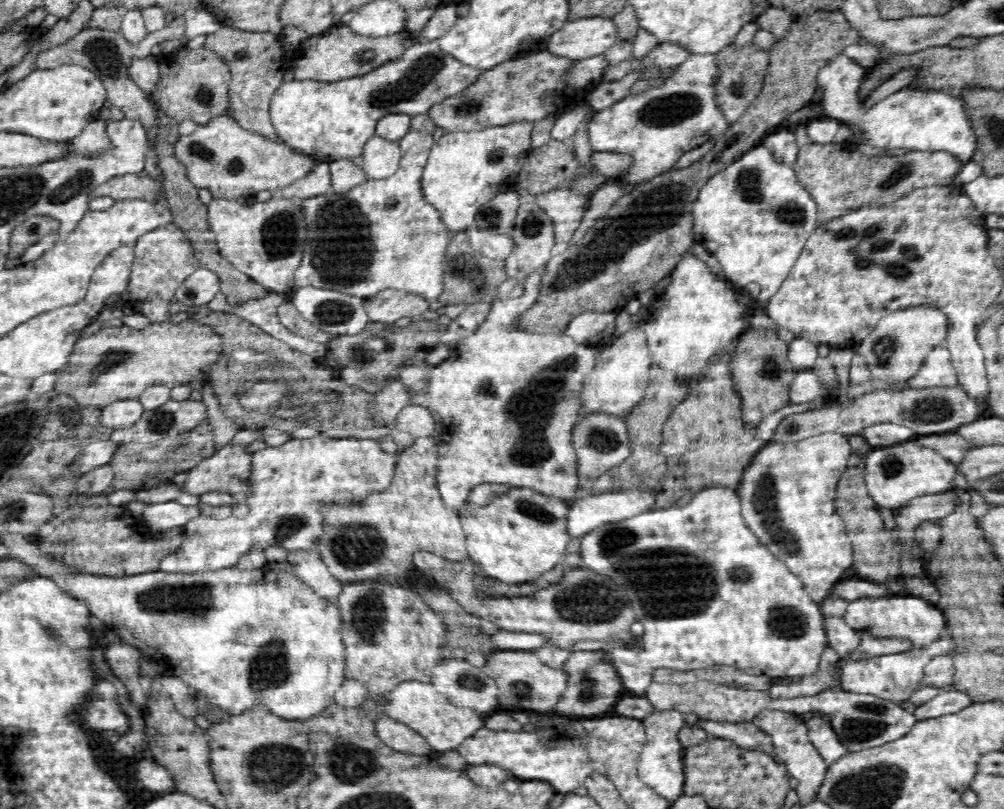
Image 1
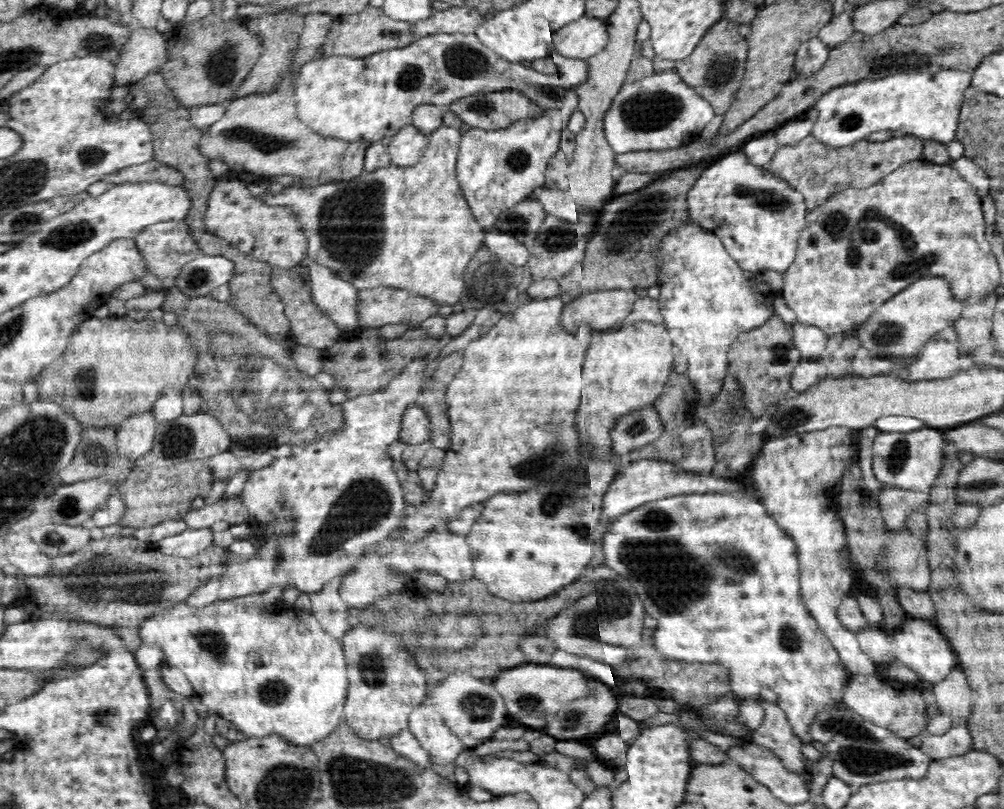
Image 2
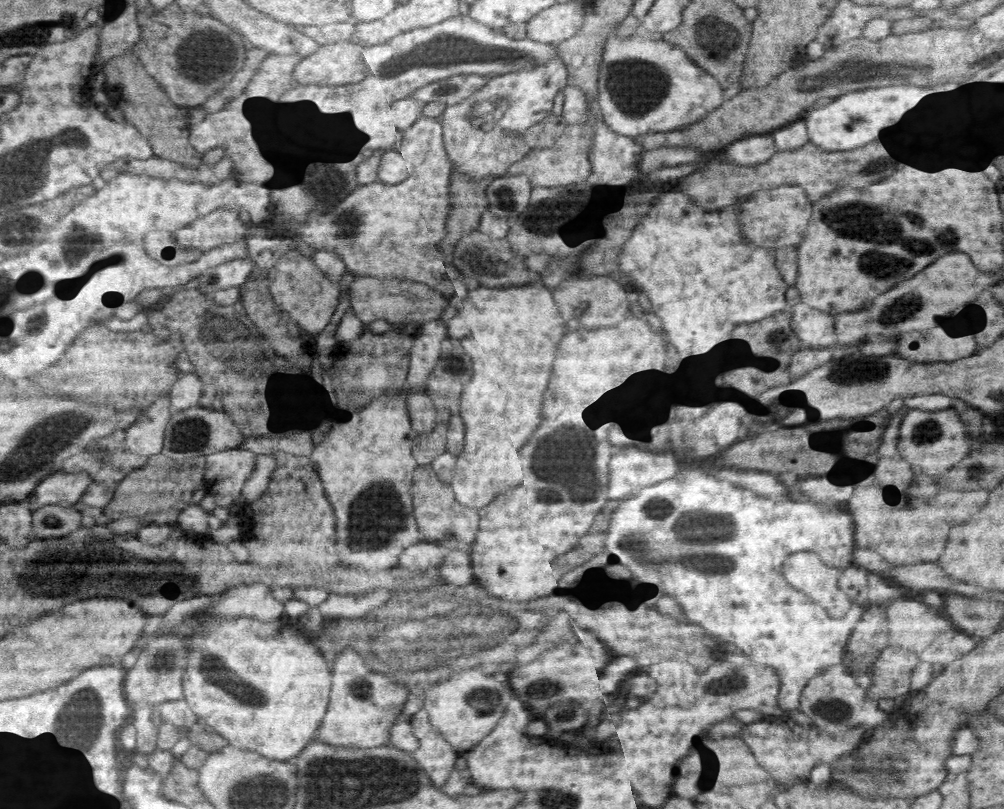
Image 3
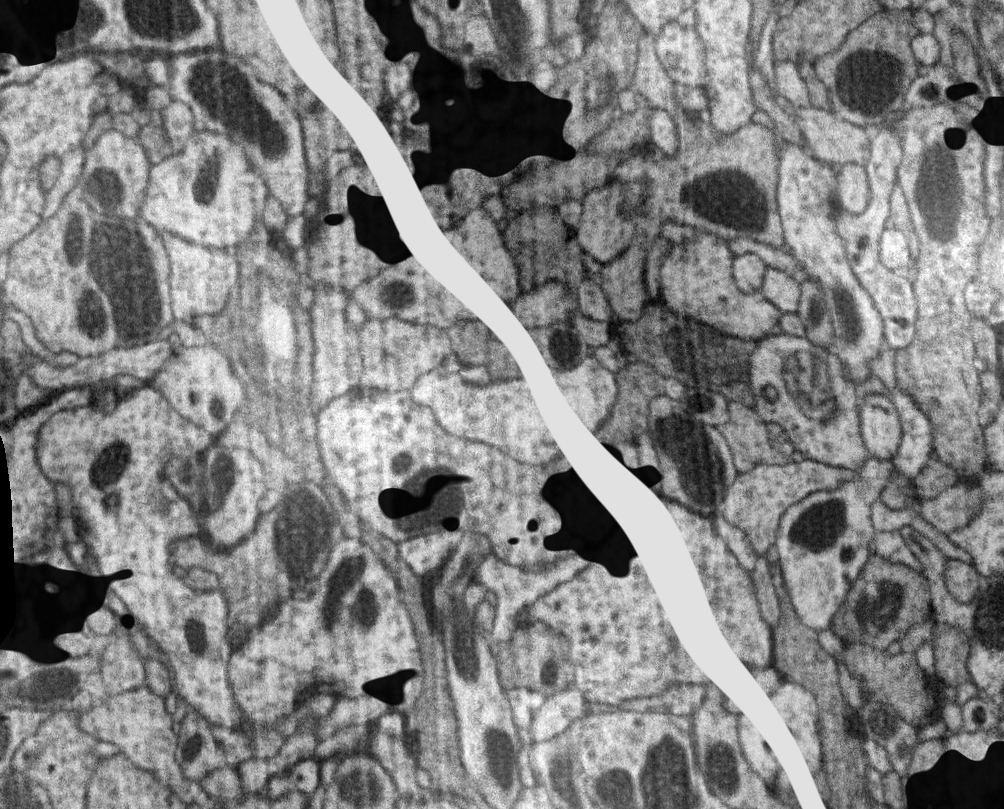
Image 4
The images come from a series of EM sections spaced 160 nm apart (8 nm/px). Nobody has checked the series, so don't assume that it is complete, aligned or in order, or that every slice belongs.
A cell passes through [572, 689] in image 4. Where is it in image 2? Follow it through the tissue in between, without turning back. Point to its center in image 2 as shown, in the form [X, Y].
[810, 342]

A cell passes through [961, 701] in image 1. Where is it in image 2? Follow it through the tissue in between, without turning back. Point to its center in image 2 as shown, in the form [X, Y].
[958, 741]

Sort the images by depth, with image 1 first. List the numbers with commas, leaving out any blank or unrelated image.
1, 2, 3, 4

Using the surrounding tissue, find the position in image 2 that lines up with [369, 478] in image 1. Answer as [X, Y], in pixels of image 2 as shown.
[372, 503]

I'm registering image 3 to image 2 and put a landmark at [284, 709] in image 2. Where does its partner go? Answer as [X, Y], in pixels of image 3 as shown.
[268, 715]

